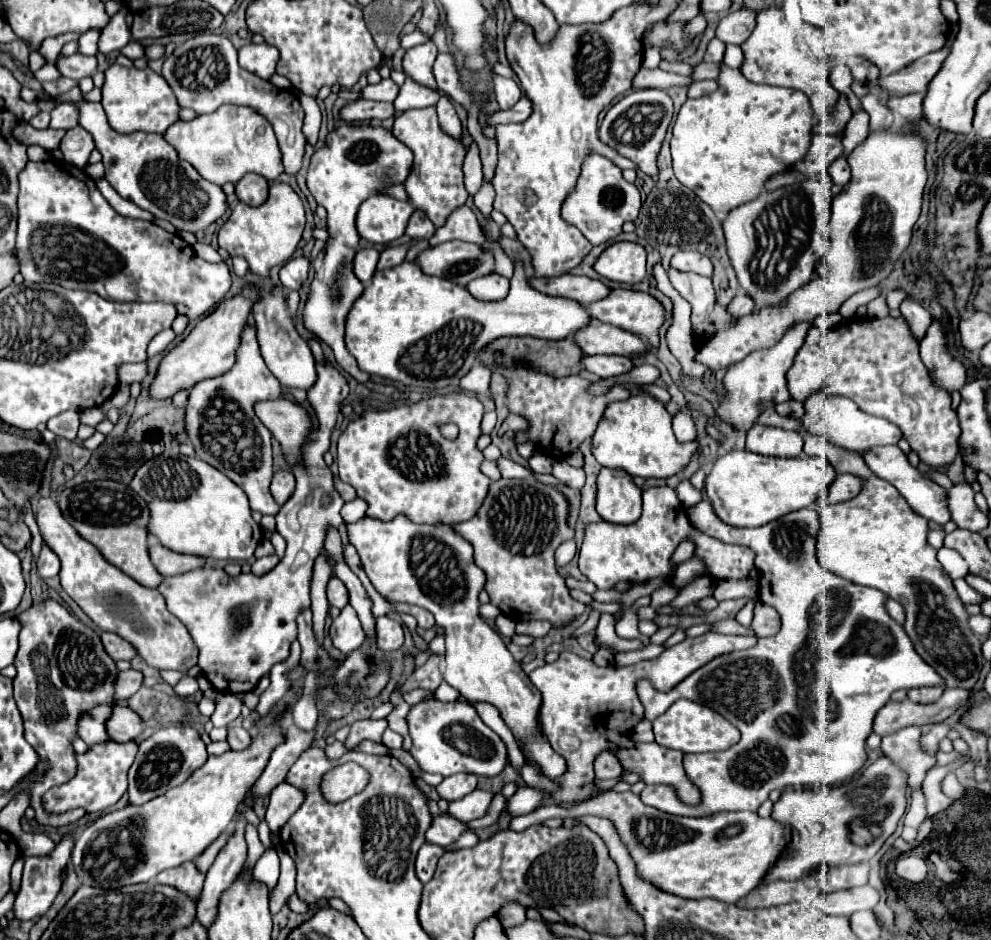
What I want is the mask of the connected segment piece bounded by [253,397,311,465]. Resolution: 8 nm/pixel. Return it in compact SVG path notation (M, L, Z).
M283 397L273 401L257 401L253 409L261 423L281 443L287 461L297 465L297 453L301 453L301 445L305 445L305 437L311 433L307 411L299 403Z

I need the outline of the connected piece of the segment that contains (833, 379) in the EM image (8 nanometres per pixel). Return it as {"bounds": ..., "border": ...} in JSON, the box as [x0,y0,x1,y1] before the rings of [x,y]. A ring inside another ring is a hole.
{"bounds":[787,317,961,467],"border":[[[883,317],[883,319],[855,319],[825,333],[817,325],[811,325],[801,349],[795,355],[793,367],[787,371],[787,389],[791,399],[803,402],[813,393],[825,393],[829,397],[847,397],[865,409],[867,413],[881,415],[893,421],[901,431],[911,449],[919,455],[927,467],[947,467],[957,457],[957,437],[961,433],[957,413],[951,409],[951,395],[941,389],[929,375],[927,367],[919,357],[919,341],[913,337],[905,317]]]}

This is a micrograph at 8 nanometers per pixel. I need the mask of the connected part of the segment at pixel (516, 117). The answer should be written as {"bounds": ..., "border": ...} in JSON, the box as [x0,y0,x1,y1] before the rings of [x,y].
{"bounds":[489,95,533,125],"border":[[[523,95],[519,99],[519,103],[507,111],[499,111],[499,113],[493,113],[489,117],[489,123],[491,125],[497,125],[497,123],[521,123],[525,121],[529,115],[533,113],[533,103],[527,95]]]}

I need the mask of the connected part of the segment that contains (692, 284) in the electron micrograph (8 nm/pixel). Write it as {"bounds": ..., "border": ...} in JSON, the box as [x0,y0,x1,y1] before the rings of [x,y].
{"bounds":[667,265,733,341],"border":[[[669,265],[667,269],[671,285],[679,291],[683,299],[687,299],[693,307],[693,335],[695,341],[701,341],[701,337],[711,337],[721,329],[721,325],[733,325],[733,319],[725,307],[717,305],[715,291],[709,277],[697,275],[697,273],[681,273],[675,267]]]}

